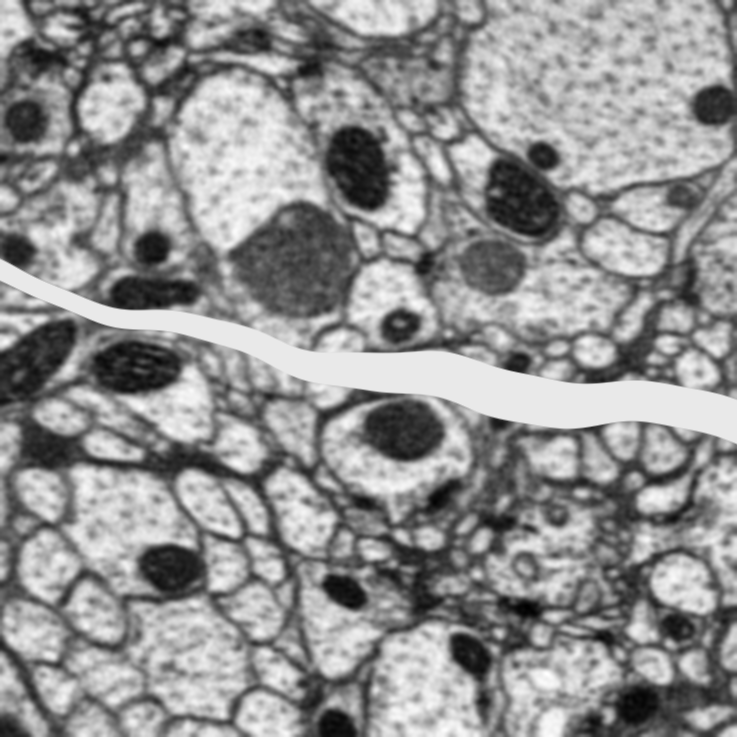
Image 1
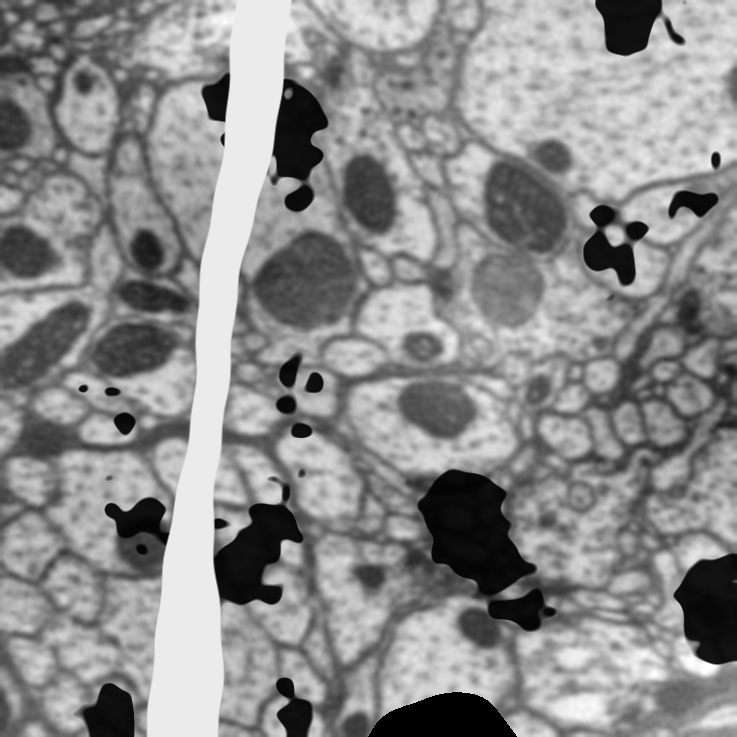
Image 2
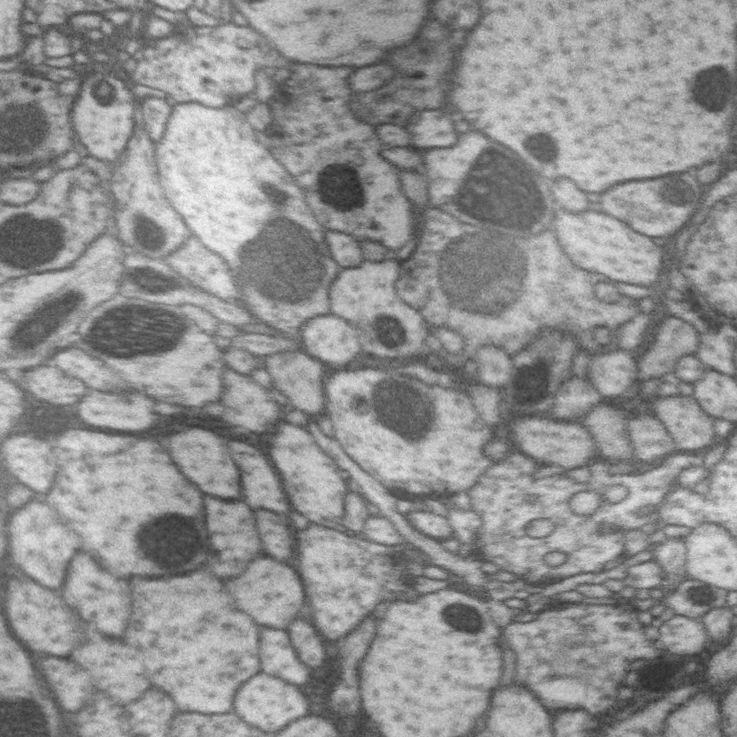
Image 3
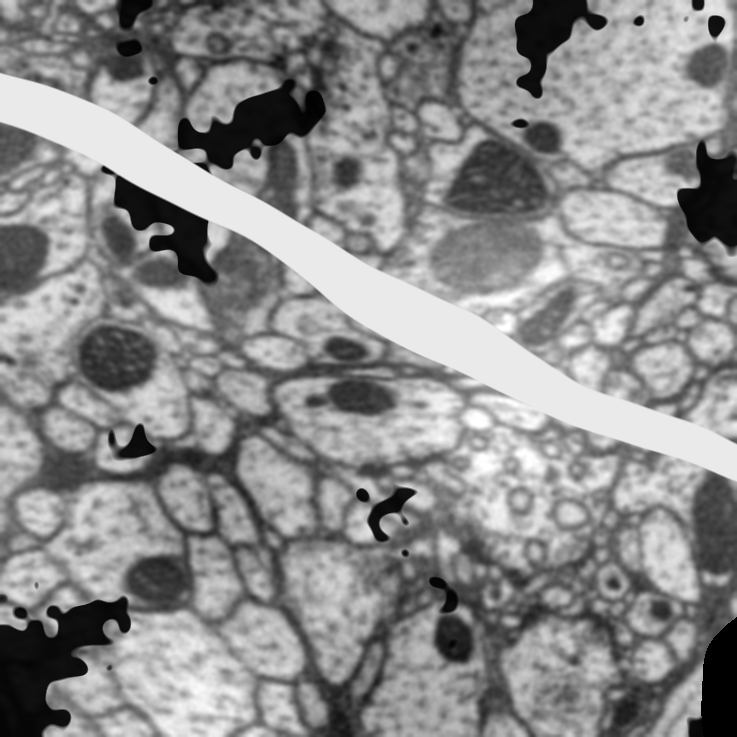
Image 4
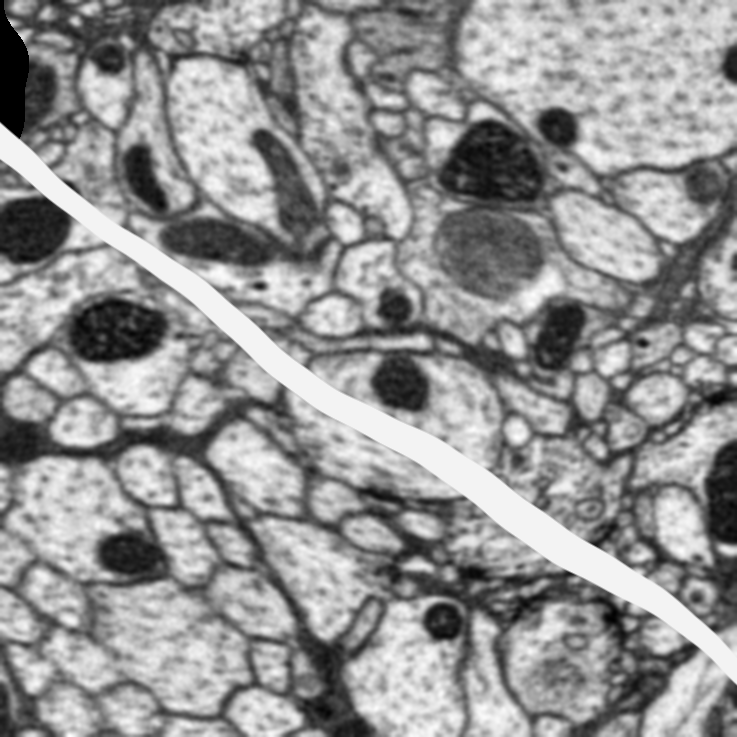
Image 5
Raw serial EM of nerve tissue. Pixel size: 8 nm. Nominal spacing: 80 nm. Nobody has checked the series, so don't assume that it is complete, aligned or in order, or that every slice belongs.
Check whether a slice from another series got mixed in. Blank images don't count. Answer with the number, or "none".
none

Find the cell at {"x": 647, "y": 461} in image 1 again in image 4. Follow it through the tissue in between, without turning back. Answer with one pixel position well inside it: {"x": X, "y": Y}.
{"x": 666, "y": 366}

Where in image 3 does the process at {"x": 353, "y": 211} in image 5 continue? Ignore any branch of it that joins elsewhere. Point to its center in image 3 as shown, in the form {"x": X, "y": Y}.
{"x": 343, "y": 247}

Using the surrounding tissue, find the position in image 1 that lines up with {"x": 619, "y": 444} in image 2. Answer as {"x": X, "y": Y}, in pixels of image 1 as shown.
{"x": 607, "y": 462}

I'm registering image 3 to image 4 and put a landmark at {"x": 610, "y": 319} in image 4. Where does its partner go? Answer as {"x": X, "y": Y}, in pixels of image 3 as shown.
{"x": 609, "y": 362}

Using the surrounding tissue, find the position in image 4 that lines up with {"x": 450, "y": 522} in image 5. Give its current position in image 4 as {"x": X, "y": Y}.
{"x": 433, "y": 478}

